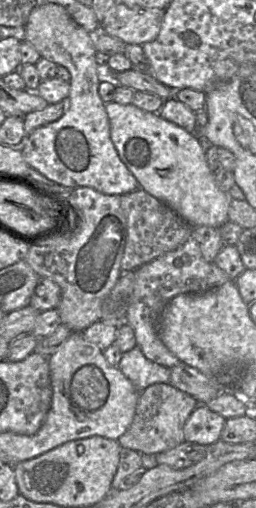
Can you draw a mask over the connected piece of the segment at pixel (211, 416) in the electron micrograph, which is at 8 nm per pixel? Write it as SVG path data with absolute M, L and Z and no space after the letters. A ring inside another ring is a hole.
M199 404L184 425L185 441L206 446L213 444L220 439L225 423L223 416Z

